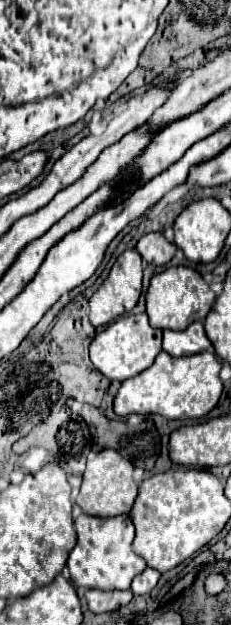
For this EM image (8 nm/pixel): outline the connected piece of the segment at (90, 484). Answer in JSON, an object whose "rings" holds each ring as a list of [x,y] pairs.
{"rings":[[[103,449],[93,461],[87,461],[81,491],[75,503],[83,509],[83,513],[95,517],[127,515],[137,497],[137,483],[133,481],[131,475],[133,475],[133,465],[127,459],[123,459],[115,449]]]}

